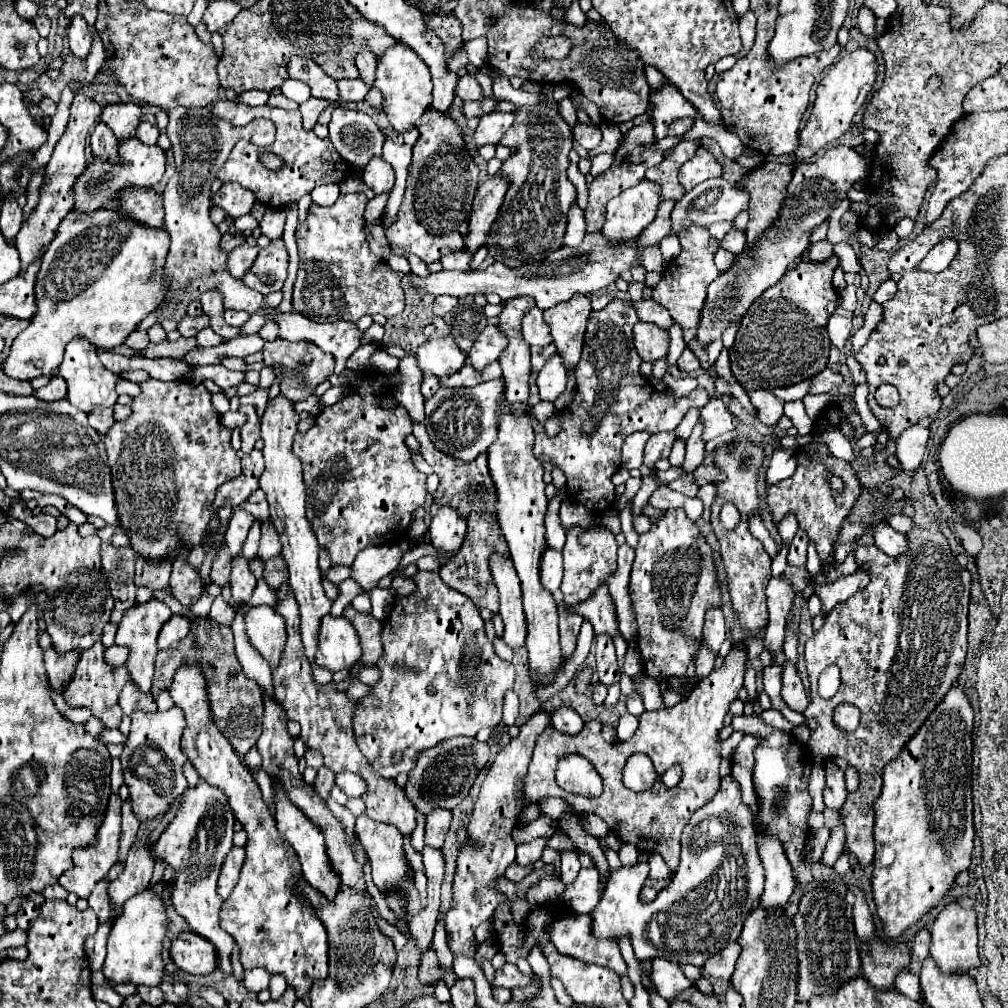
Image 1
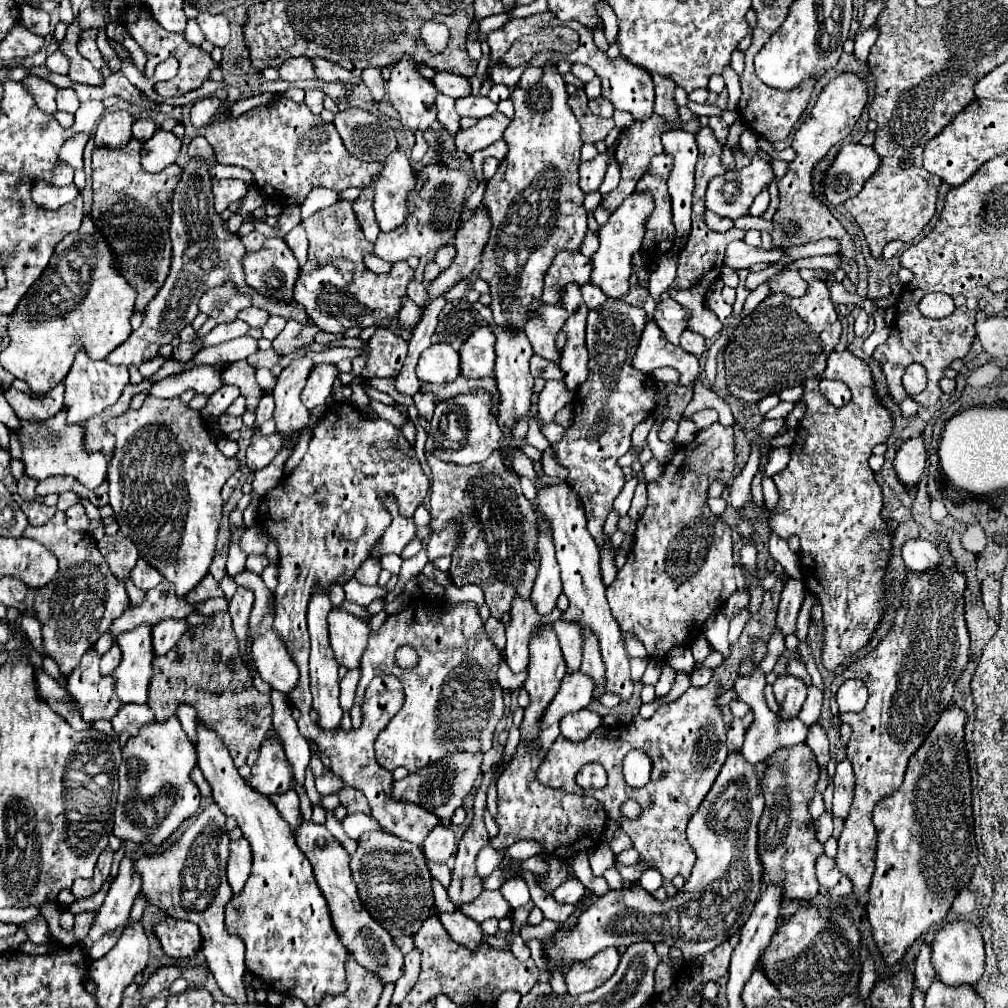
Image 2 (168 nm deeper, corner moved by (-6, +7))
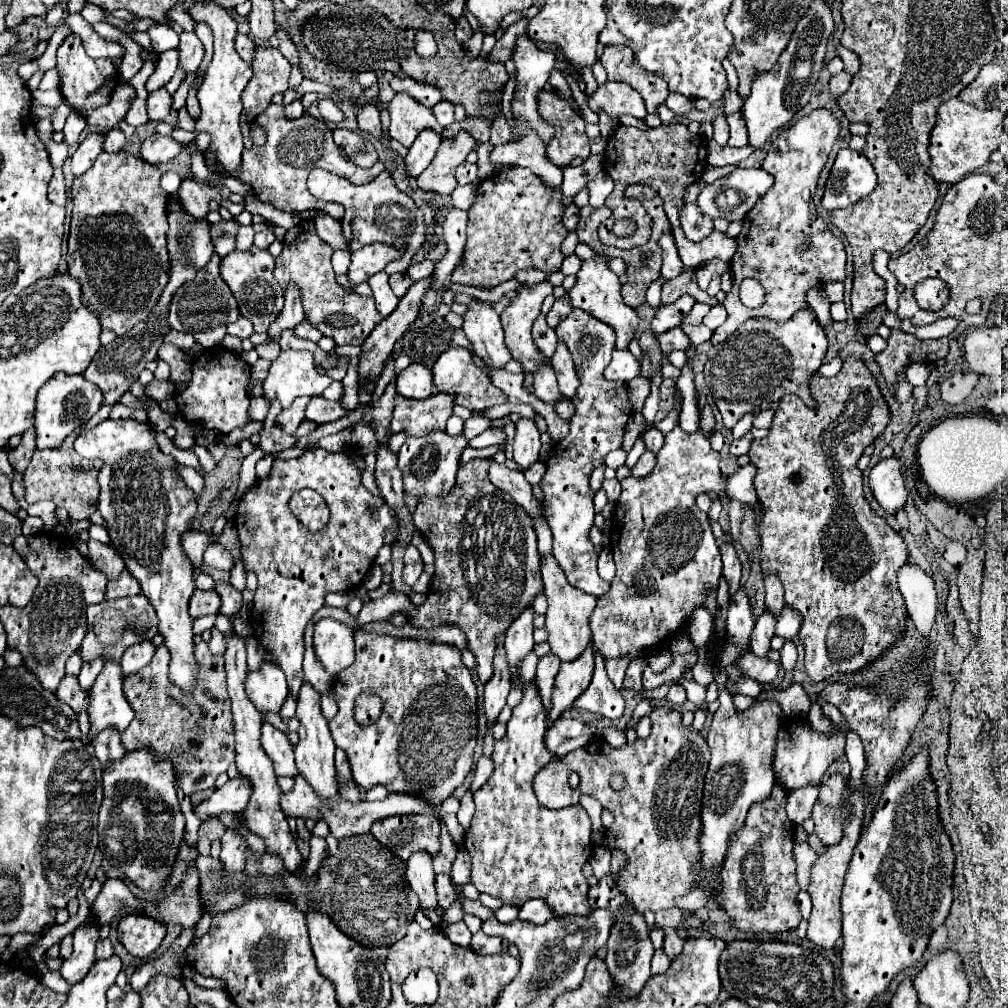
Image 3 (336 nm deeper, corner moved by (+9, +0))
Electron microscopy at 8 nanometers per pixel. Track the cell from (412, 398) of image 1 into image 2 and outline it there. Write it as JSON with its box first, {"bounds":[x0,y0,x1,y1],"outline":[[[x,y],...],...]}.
{"bounds":[399,297,421,339],"outline":[[[403,297],[403,307],[401,307],[401,313],[399,313],[399,327],[401,327],[401,335],[403,339],[409,339],[411,333],[413,333],[413,327],[419,323],[421,319],[421,309],[413,303],[413,299],[409,297]]]}

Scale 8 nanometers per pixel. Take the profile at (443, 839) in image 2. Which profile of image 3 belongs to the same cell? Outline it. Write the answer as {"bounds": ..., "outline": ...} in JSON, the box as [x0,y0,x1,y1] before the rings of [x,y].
{"bounds":[406,852,436,908],"outline":[[[416,852],[406,862],[406,878],[410,888],[420,898],[420,908],[436,908],[436,890],[434,890],[434,870],[432,856],[428,852]]]}

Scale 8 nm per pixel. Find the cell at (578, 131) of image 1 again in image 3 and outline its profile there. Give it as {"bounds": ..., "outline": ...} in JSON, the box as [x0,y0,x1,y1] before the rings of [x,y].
{"bounds":[540,92,590,166],"outline":[[[540,92],[540,114],[556,128],[556,136],[546,150],[554,164],[566,166],[574,158],[586,160],[590,156],[586,122],[572,110],[566,100],[558,98],[556,94]]]}

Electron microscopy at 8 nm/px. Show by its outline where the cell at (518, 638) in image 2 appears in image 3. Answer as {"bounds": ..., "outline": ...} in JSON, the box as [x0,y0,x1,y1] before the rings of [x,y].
{"bounds":[484,648,510,722],"outline":[[[496,648],[494,654],[494,674],[484,686],[484,710],[490,722],[496,720],[500,710],[506,704],[506,696],[510,692],[510,672],[508,672],[508,660],[506,650]]]}

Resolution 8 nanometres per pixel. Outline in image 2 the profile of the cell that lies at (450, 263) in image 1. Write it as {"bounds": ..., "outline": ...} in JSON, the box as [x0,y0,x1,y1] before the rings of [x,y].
{"bounds":[433,245,455,269],"outline":[[[445,245],[443,249],[439,249],[439,251],[435,253],[433,261],[435,261],[441,269],[447,269],[447,267],[451,265],[453,257],[455,257],[455,245]]]}

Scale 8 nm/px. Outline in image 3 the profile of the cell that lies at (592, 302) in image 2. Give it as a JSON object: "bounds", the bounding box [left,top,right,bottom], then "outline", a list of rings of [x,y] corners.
{"bounds":[546,294,574,328],"outline":[[[568,294],[562,296],[562,298],[556,298],[552,310],[550,310],[548,316],[546,316],[548,326],[550,326],[550,328],[556,328],[556,326],[568,316],[568,312],[572,312],[572,310],[574,310],[574,308],[572,308],[572,302],[570,302],[570,296],[568,296]]]}

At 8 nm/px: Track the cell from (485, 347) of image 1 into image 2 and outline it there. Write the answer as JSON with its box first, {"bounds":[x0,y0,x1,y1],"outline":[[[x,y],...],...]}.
{"bounds":[459,327,495,379],"outline":[[[489,327],[477,329],[459,349],[461,359],[461,375],[467,379],[495,377],[495,337]]]}

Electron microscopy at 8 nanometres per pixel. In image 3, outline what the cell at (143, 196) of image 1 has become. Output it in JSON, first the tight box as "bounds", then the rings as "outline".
{"bounds":[68,152,168,334],"outline":[[[102,152],[94,166],[74,178],[72,186],[72,224],[68,238],[68,272],[82,282],[84,304],[100,316],[102,328],[124,334],[138,322],[148,318],[148,312],[158,302],[164,284],[168,282],[168,250],[166,250],[166,206],[168,194],[160,188],[162,172],[156,166],[140,162],[128,152]]]}

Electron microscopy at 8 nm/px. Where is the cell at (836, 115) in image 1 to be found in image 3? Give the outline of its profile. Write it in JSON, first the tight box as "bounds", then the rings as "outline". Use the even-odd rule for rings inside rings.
{"bounds":[712,108,846,344],"outline":[[[818,108],[814,112],[810,112],[808,116],[800,118],[792,128],[786,128],[780,132],[780,136],[770,144],[770,150],[762,162],[762,168],[774,176],[774,186],[756,202],[756,206],[752,208],[752,212],[748,212],[748,216],[744,218],[744,226],[742,232],[738,234],[738,248],[736,248],[736,256],[732,256],[730,262],[730,270],[734,274],[734,284],[732,290],[726,294],[724,300],[724,308],[728,312],[726,322],[712,334],[712,344],[718,344],[722,340],[726,340],[742,322],[746,322],[748,318],[756,318],[756,316],[768,316],[772,320],[788,320],[794,316],[794,312],[798,312],[800,308],[808,308],[806,304],[806,290],[812,286],[822,288],[826,280],[840,280],[844,282],[846,278],[846,252],[844,252],[844,244],[830,232],[830,228],[826,226],[826,222],[816,214],[814,202],[812,202],[812,194],[816,190],[816,182],[818,182],[818,174],[824,168],[828,154],[838,138],[840,132],[840,120],[836,118],[836,114],[828,108]],[[744,278],[754,278],[758,280],[764,290],[766,290],[766,302],[760,308],[746,308],[740,302],[740,284]]]}

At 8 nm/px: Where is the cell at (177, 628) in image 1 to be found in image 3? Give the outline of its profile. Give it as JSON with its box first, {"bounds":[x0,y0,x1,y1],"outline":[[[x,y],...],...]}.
{"bounds":[122,640,156,676],"outline":[[[142,640],[138,644],[132,644],[132,648],[128,648],[122,656],[122,670],[126,676],[130,676],[132,672],[138,672],[140,668],[144,668],[152,656],[156,652],[156,646],[152,640]]]}

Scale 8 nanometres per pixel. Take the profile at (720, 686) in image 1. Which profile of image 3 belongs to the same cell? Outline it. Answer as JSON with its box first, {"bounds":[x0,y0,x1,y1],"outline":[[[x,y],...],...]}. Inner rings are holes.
{"bounds":[534,706,710,912],"outline":[[[658,706],[650,714],[652,732],[648,738],[636,738],[632,744],[624,744],[622,748],[612,748],[606,740],[592,740],[584,748],[578,748],[566,754],[562,760],[548,762],[536,776],[534,776],[534,792],[542,806],[546,808],[566,808],[580,802],[582,794],[596,798],[604,808],[614,812],[614,824],[606,830],[606,846],[610,850],[620,850],[626,854],[626,864],[616,872],[616,886],[618,890],[630,898],[638,912],[646,910],[662,910],[674,906],[676,896],[684,896],[692,890],[692,870],[700,866],[698,856],[700,848],[696,844],[696,834],[700,830],[700,796],[704,786],[704,774],[708,770],[708,756],[710,748],[706,738],[694,730],[692,726],[682,724],[682,714],[668,708]],[[570,772],[578,772],[582,782],[578,790],[568,786]],[[622,772],[626,776],[624,792],[614,792],[608,784],[610,774]]]}

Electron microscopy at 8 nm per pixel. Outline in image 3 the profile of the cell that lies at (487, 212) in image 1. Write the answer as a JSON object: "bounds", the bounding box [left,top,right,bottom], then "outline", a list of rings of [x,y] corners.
{"bounds":[360,276,436,380],"outline":[[[428,276],[428,278],[420,280],[420,282],[414,282],[414,284],[410,286],[410,290],[400,298],[398,308],[396,308],[388,318],[384,318],[384,320],[370,332],[368,340],[362,344],[362,354],[360,354],[360,378],[370,378],[370,380],[374,380],[374,378],[382,372],[384,360],[392,354],[396,342],[404,336],[404,332],[406,332],[406,330],[410,328],[410,324],[416,320],[418,310],[420,310],[420,306],[422,306],[422,300],[424,300],[424,296],[426,296],[430,290],[436,290],[432,276]]]}

